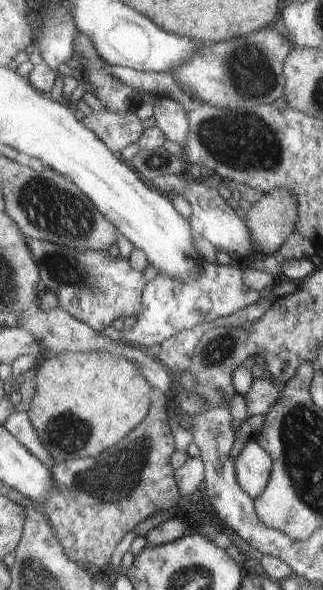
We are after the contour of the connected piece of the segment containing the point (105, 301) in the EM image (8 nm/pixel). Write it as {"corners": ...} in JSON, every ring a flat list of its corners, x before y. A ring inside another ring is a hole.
{"corners":[[28,238,27,245,41,274,41,286,56,295,58,306,73,317,84,321,102,332,115,321,124,317,139,319,139,303,148,281,143,281,143,271,135,269,130,259,119,255,113,259,107,251,93,250,79,253,67,247,59,247,51,241]]}

